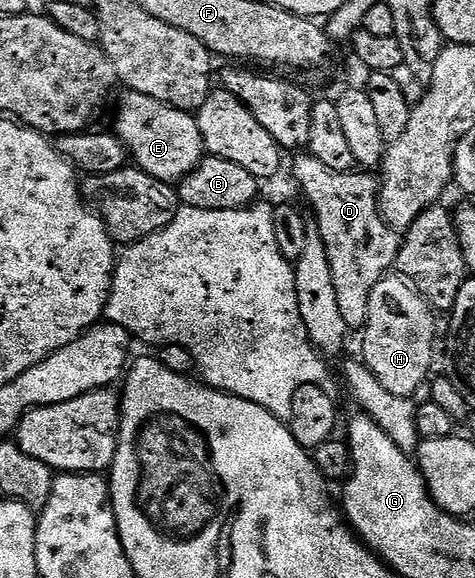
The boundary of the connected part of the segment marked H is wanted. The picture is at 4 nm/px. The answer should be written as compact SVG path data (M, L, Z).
M386 275L375 291L371 291L360 356L363 364L373 372L375 379L379 379L379 383L383 383L383 387L387 387L387 391L391 391L391 395L413 397L416 389L430 380L433 340L437 337L433 317L434 310L421 298L419 291L400 275Z

